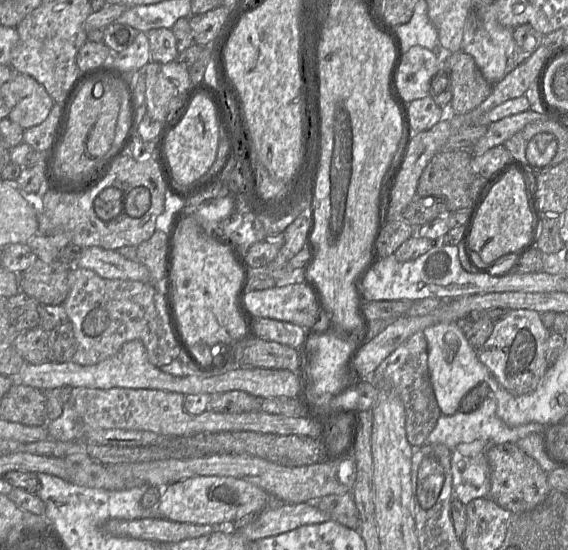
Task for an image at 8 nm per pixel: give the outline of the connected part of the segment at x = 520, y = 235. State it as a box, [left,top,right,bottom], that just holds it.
[467,169,534,267]

